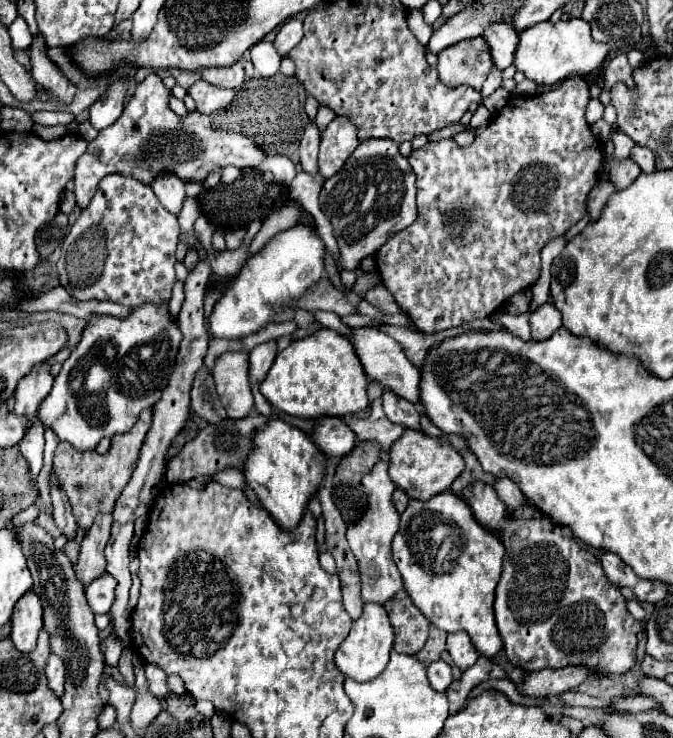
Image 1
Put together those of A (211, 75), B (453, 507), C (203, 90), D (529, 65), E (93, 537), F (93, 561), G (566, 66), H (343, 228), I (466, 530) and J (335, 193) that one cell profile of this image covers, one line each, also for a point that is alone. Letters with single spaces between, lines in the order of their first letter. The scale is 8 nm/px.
A
B I
C
D G
E F
H J

